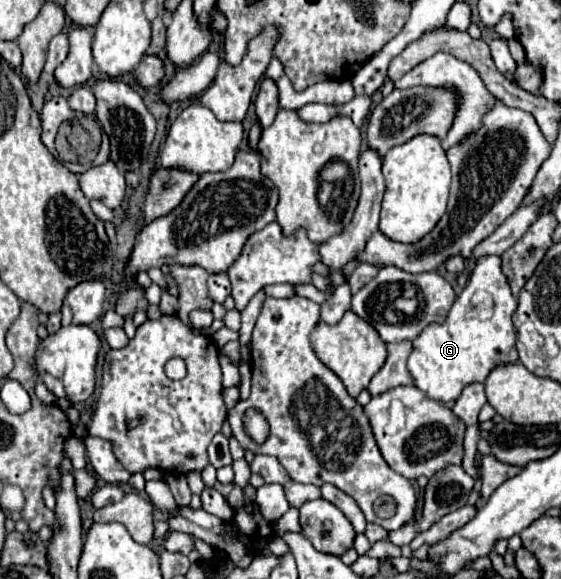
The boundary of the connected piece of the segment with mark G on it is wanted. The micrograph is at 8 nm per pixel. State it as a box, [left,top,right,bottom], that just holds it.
[408,255,518,401]

